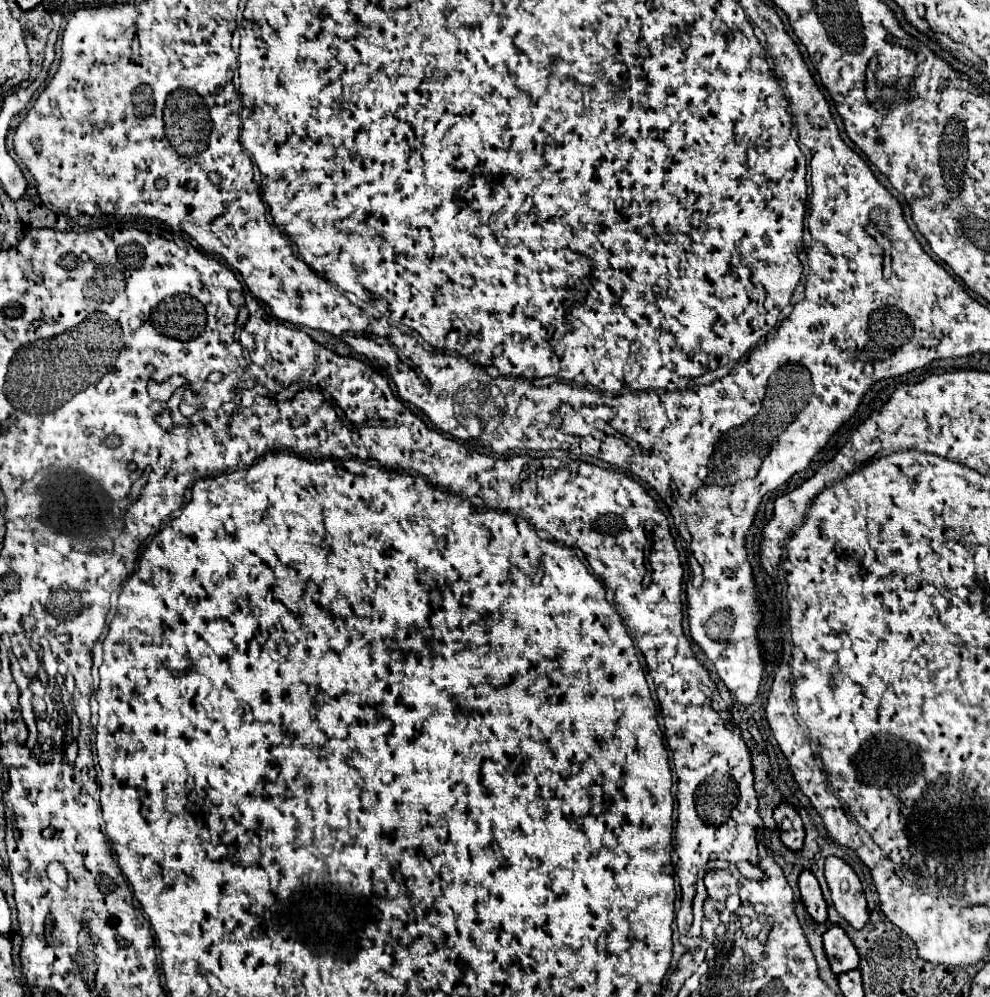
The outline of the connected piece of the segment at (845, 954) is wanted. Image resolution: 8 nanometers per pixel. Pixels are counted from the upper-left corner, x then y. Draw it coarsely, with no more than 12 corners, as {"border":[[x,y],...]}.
{"border":[[841,926],[823,934],[835,974],[859,966],[859,952]]}

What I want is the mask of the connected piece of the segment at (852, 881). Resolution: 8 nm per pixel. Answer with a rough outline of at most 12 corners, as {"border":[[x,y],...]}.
{"border":[[825,860],[825,880],[837,912],[863,928],[867,900],[855,870]]}

